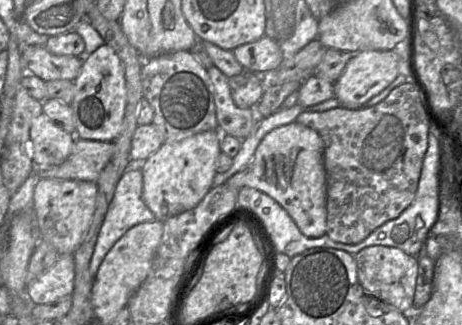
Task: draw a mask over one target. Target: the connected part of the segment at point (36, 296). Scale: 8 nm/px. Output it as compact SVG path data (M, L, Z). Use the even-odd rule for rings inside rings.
M73 254L59 255L57 261L42 275L30 281L26 294L31 304L48 304L71 295L74 288Z

